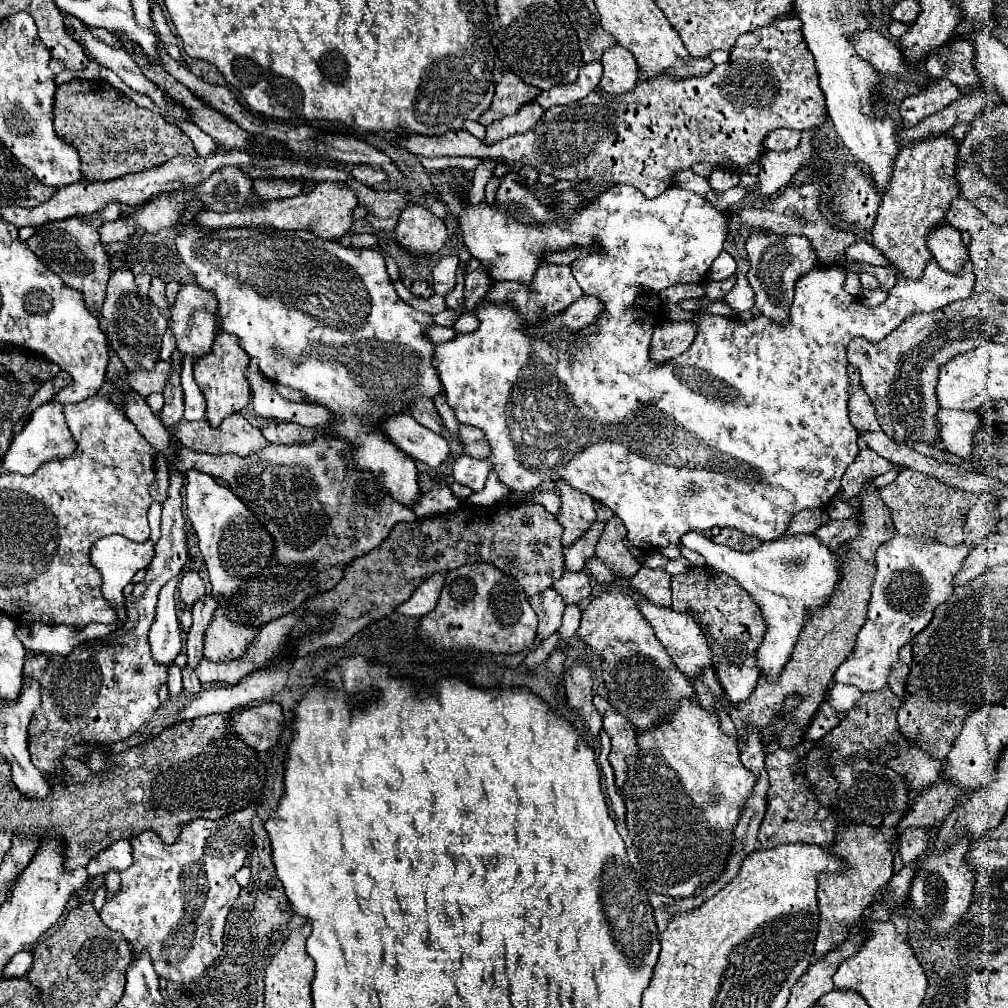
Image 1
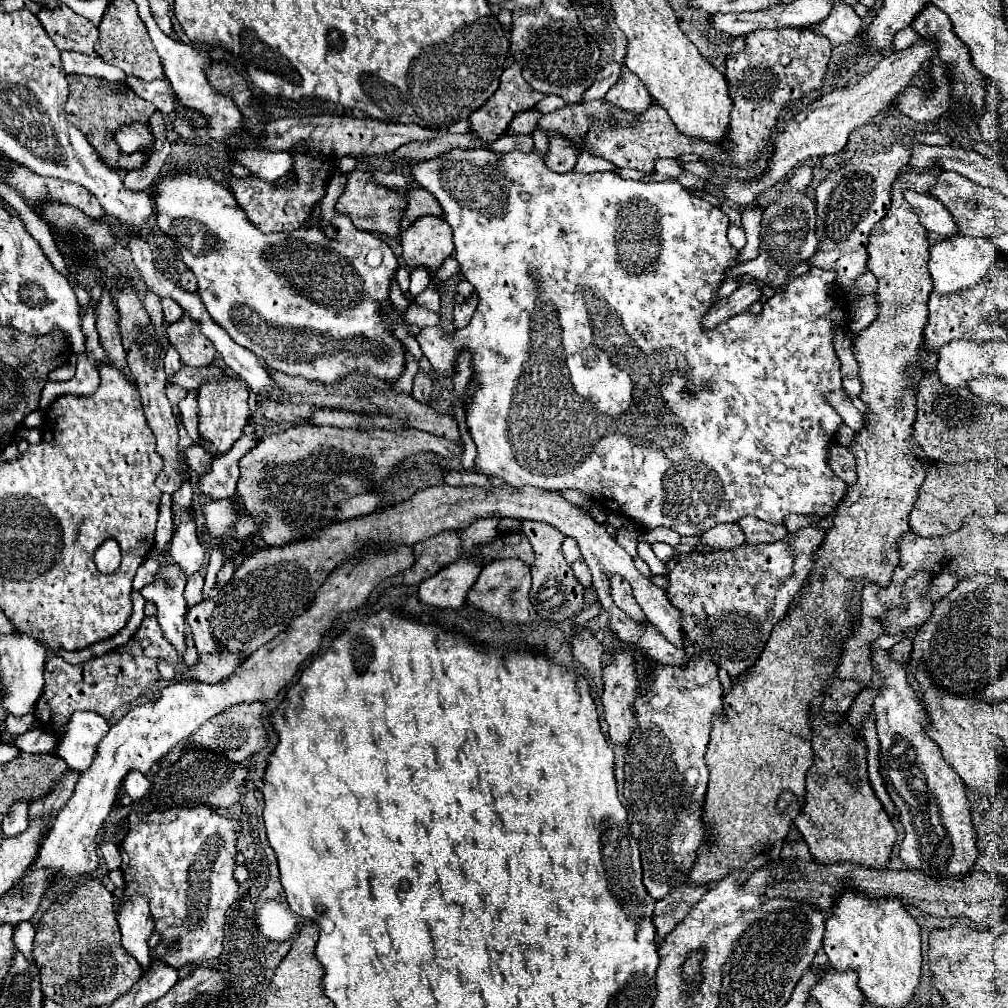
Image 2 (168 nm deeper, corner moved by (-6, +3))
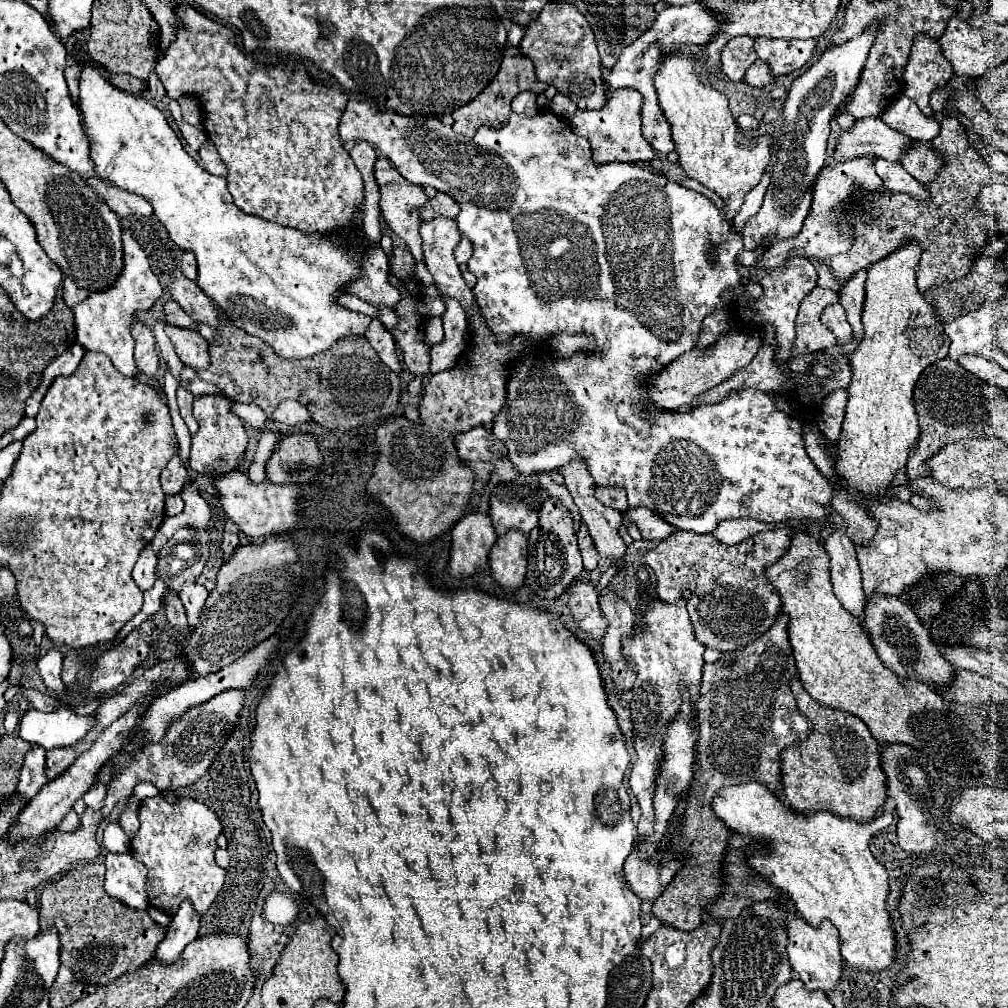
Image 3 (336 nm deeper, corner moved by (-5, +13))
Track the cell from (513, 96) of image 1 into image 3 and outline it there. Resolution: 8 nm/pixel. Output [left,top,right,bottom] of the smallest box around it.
[452,55,546,137]

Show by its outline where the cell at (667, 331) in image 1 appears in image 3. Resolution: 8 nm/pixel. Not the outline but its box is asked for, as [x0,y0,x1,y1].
[758,155,886,271]

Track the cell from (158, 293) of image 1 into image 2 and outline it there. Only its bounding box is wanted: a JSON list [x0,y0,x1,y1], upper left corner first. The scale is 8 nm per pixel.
[161,299,183,323]

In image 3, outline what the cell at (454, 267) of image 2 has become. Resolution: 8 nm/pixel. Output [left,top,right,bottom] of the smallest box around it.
[454,241,472,263]

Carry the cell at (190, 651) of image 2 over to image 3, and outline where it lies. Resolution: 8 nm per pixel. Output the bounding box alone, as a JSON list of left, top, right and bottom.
[166,597,188,633]

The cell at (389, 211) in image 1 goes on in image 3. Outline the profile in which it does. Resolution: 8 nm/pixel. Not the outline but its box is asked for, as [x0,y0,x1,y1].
[420,193,460,221]

